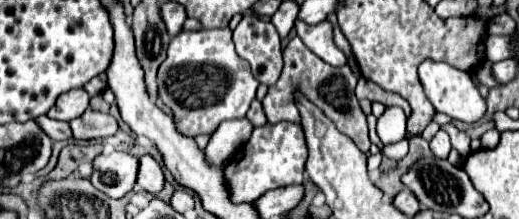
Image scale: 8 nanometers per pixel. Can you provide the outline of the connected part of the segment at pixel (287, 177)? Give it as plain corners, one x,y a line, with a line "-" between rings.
267,123
257,127
251,139
245,143
243,153
239,153
227,167
225,179
229,183
233,203
257,201
263,193
287,185
303,183
303,167
307,161
307,145
303,137
303,129
297,123

